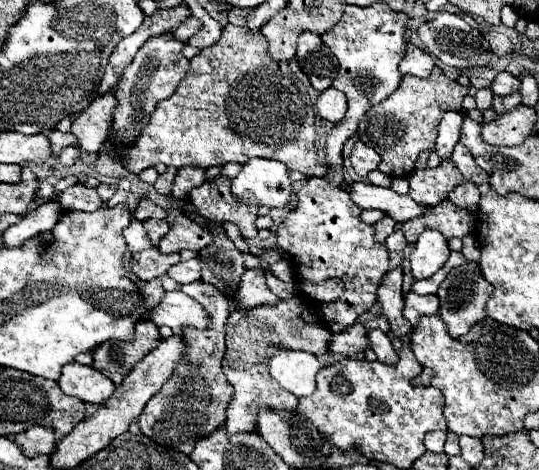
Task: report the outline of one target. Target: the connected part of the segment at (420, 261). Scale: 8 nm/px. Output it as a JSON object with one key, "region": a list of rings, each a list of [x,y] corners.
{"region":[[[424,231],[410,255],[412,277],[414,279],[432,277],[448,261],[448,255],[450,255],[448,241],[442,235],[438,235],[438,231]]]}

